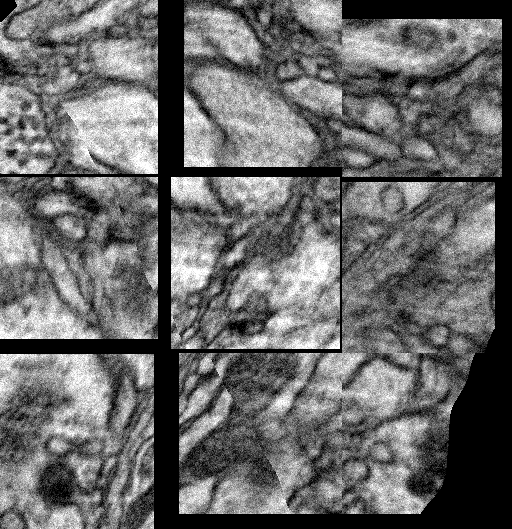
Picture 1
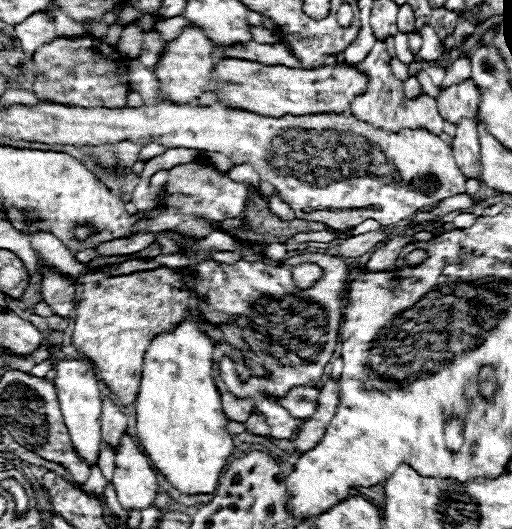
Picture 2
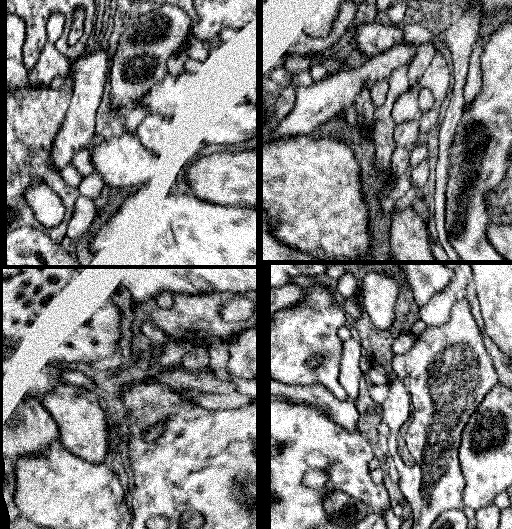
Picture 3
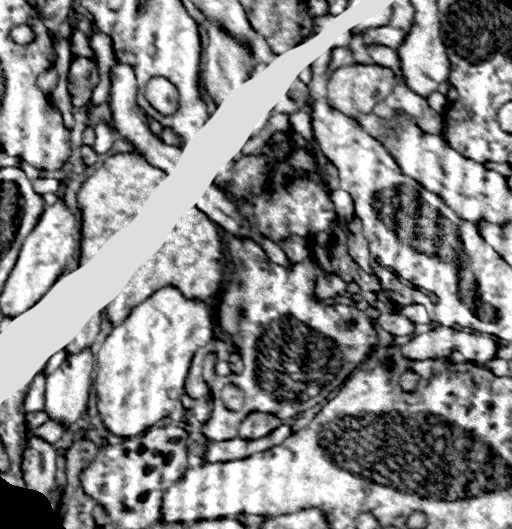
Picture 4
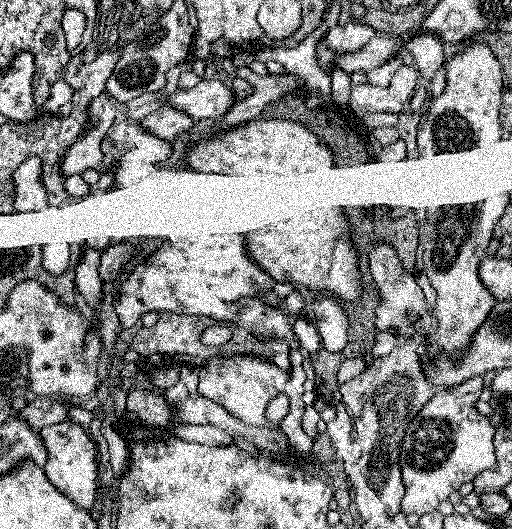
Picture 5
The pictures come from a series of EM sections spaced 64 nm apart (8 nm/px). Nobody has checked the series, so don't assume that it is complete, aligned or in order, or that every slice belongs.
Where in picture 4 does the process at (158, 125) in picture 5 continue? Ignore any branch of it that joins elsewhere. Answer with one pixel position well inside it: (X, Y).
(86, 334)

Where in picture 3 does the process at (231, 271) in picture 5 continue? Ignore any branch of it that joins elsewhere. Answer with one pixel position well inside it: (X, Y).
(171, 242)

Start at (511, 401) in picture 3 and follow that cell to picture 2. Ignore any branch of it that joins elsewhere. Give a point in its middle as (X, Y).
(385, 98)

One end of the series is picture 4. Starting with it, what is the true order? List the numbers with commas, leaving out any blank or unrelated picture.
4, 2, 1, 3, 5

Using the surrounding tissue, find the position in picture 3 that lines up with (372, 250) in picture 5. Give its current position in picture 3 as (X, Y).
(400, 228)

